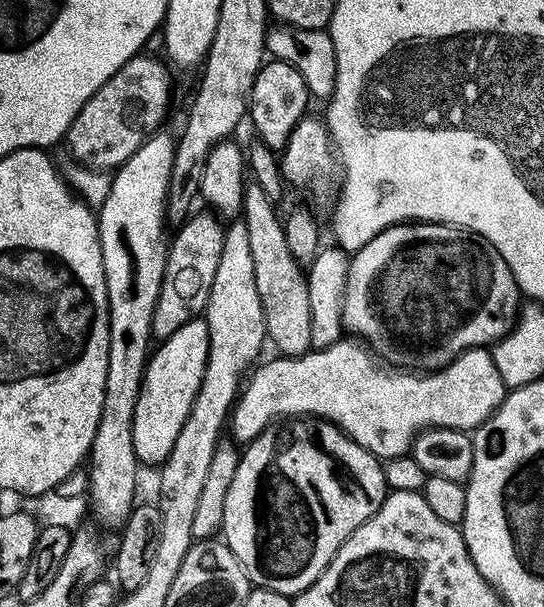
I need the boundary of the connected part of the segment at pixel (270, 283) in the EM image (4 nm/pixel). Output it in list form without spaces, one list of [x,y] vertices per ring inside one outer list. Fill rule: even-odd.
[[[255,182],[249,183],[247,187],[244,189],[244,206],[242,209],[242,219],[244,221],[244,225],[246,226],[246,235],[250,237],[249,243],[250,243],[250,252],[253,255],[254,259],[254,274],[255,274],[255,285],[258,289],[258,296],[259,301],[262,302],[263,306],[263,316],[264,316],[264,329],[265,329],[265,335],[267,336],[267,339],[269,340],[270,344],[274,344],[275,350],[279,355],[282,355],[283,357],[289,357],[289,356],[300,356],[302,354],[305,354],[307,351],[311,349],[311,310],[309,308],[309,288],[308,288],[308,281],[307,277],[305,276],[305,273],[303,272],[303,269],[301,266],[298,265],[297,261],[294,259],[290,252],[290,248],[288,246],[288,242],[286,240],[286,234],[284,233],[284,223],[285,221],[282,219],[282,216],[278,213],[276,213],[277,205],[275,203],[272,203],[270,198],[266,196],[265,191],[262,190],[262,187],[260,185],[256,184]]]

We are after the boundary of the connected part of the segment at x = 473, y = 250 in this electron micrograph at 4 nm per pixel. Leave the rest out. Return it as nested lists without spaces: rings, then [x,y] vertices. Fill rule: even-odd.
[[[405,222],[392,224],[351,253],[341,322],[345,333],[361,336],[392,366],[421,364],[424,370],[439,370],[463,352],[495,345],[508,335],[521,304],[522,293],[510,266],[506,266],[502,254],[482,234],[454,224]]]

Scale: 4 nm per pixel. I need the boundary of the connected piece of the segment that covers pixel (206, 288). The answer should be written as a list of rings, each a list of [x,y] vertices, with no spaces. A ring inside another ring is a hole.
[[[211,210],[203,211],[189,215],[175,233],[177,236],[173,240],[171,237],[167,245],[164,277],[152,314],[152,334],[157,341],[162,342],[166,337],[172,336],[174,330],[182,330],[186,322],[197,319],[208,307],[210,286],[214,286],[218,258],[222,258],[226,228],[217,213]]]

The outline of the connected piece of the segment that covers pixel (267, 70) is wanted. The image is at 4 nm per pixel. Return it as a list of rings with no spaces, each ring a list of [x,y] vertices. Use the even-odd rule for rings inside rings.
[[[275,58],[264,62],[254,78],[247,108],[247,115],[256,127],[258,140],[276,154],[283,153],[284,147],[290,142],[290,134],[294,134],[298,122],[305,119],[308,100],[310,93],[306,82],[302,82],[302,74],[298,74],[294,66]]]

